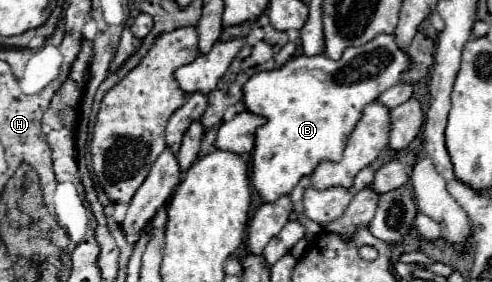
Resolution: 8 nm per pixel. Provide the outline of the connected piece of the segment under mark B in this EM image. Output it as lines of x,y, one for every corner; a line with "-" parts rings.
380,35
368,45
348,47
338,61
326,55
298,55
288,59
282,67
254,73
242,87
244,109
264,117
266,123
256,129
252,149
252,185
262,203
272,203
288,195
302,177
312,177
320,163
336,163
342,157
348,135
352,133
362,109
372,103
380,93
398,83
398,77
410,69
410,57
394,45
392,35

